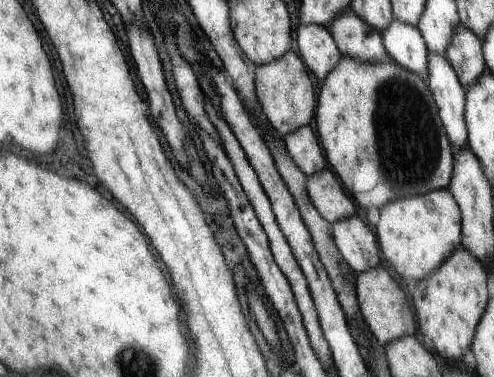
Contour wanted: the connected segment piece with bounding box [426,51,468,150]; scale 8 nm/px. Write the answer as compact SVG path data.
M429 51L427 78L431 91L435 95L448 138L454 149L466 146L468 131L466 123L466 90L461 84L458 73L451 61L444 55Z

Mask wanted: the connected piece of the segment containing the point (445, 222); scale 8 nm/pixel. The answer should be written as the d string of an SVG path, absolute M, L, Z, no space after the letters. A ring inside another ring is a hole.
M438 189L423 195L398 199L384 205L380 210L381 218L376 227L379 233L380 248L390 266L402 276L416 282L427 279L462 243L462 212L458 201L449 189Z

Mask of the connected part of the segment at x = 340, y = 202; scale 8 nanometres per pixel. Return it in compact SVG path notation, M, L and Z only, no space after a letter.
M329 166L307 177L307 193L311 203L330 224L358 215L354 200L346 194L346 190L332 171Z

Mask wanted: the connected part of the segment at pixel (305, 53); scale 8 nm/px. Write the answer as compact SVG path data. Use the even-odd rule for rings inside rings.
M301 24L296 34L296 44L298 44L300 56L303 56L303 59L307 61L308 68L311 68L312 74L318 80L321 80L321 84L331 70L340 62L340 59L344 57L330 29L325 26Z

